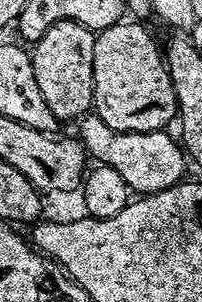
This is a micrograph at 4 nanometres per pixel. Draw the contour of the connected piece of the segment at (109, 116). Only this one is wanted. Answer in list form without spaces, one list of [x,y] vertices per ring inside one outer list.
[[[120,20],[95,35],[93,48],[93,84],[95,85],[94,113],[99,115],[109,128],[116,132],[153,132],[161,130],[176,121],[179,101],[175,99],[175,89],[167,71],[164,51],[155,43],[155,38],[139,20]]]

